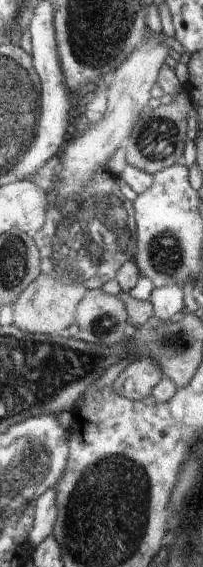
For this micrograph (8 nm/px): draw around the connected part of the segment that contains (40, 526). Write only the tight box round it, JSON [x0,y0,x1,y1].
[29,484,58,548]

